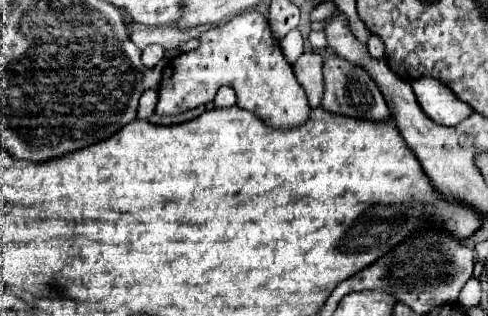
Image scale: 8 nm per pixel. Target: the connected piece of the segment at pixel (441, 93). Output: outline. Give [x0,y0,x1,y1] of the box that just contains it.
[412,79,472,127]

